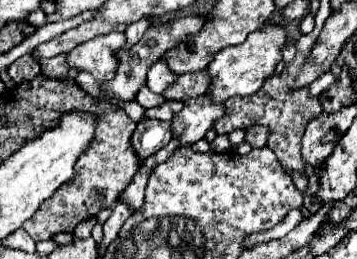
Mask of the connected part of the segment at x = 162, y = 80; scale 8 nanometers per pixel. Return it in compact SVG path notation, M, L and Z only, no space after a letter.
M157 60L151 64L151 68L147 72L147 88L155 94L161 94L167 86L171 86L175 82L175 78L177 78L175 74L173 76L169 74L169 68L165 66L165 62Z

